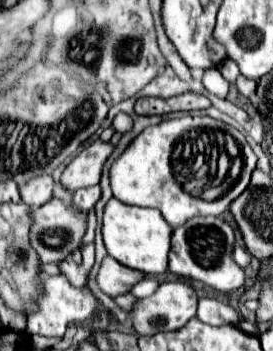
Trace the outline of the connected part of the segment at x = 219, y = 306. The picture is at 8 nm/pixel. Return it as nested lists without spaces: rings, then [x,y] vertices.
[[[203,297],[203,299],[199,299],[197,317],[211,327],[221,327],[221,325],[237,325],[239,313],[223,301]]]

